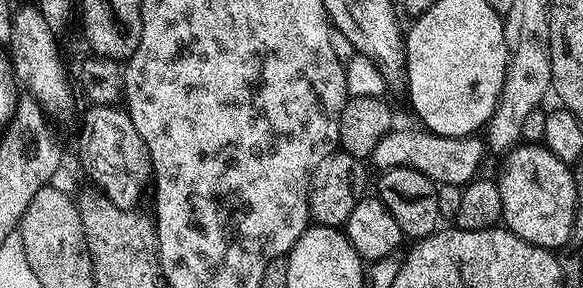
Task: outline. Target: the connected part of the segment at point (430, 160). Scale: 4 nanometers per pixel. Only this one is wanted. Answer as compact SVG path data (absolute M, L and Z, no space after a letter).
M393 129L373 149L370 162L379 166L380 172L394 167L412 167L417 173L425 173L435 184L448 183L462 188L480 174L479 166L485 156L485 143L479 137L441 137L432 131L399 131Z

